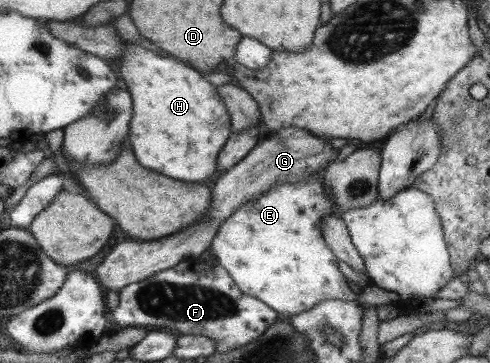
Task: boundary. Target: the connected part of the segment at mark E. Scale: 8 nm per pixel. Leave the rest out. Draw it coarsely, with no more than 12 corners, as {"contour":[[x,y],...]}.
{"contour":[[324,170],[279,182],[210,246],[283,320],[359,302],[321,234]]}

